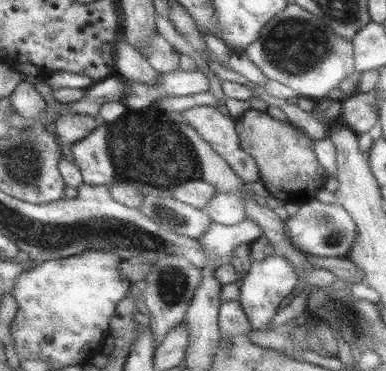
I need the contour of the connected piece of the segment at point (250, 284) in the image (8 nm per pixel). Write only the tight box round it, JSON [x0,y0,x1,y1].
[239,253,300,333]

